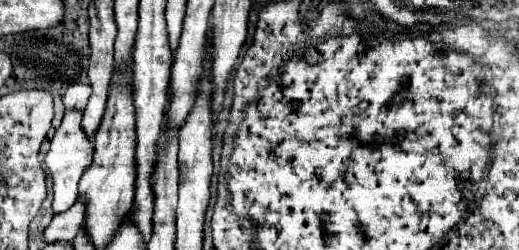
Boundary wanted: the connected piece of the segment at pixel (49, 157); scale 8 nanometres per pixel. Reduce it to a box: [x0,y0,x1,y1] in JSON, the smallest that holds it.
[45,111,93,213]

